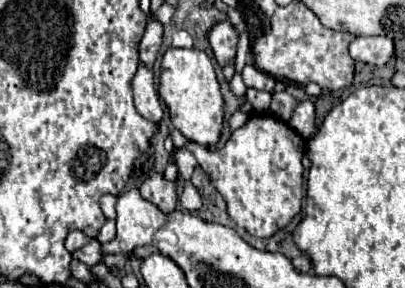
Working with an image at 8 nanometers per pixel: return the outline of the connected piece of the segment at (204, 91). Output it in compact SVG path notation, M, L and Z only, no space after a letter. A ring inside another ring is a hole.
M167 49L161 61L159 95L169 107L171 123L189 139L203 147L213 147L219 143L225 119L225 101L221 87L213 69L211 59L199 49Z

